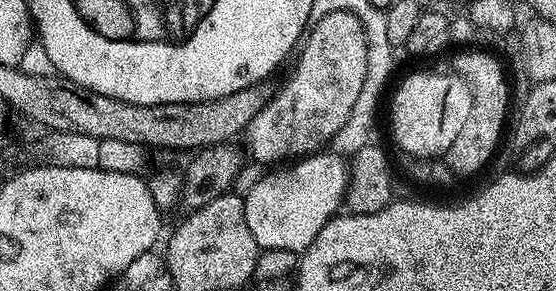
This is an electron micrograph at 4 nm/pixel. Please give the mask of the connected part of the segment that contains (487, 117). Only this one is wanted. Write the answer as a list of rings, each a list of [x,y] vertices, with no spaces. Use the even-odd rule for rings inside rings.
[[[462,49],[451,59],[449,68],[470,85],[472,95],[472,111],[468,115],[468,123],[464,123],[460,135],[456,135],[452,147],[448,147],[444,155],[450,170],[462,178],[469,173],[480,172],[493,159],[494,152],[498,149],[498,140],[501,137],[503,140],[504,130],[508,125],[512,101],[510,105],[510,85],[506,82],[506,73],[492,54],[485,53],[482,49]]]

